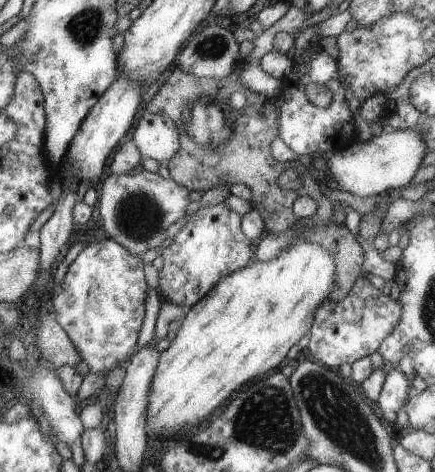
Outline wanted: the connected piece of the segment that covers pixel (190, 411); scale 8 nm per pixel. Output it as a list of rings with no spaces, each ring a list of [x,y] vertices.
[[[299,241],[298,243],[289,244],[277,259],[262,263],[256,260],[247,265],[245,269],[234,272],[229,277],[219,281],[201,301],[185,312],[183,323],[176,333],[174,341],[171,342],[169,348],[160,352],[159,364],[155,369],[146,408],[146,433],[148,436],[155,434],[162,441],[163,438],[175,437],[180,431],[185,431],[185,428],[199,426],[203,420],[207,420],[207,416],[213,414],[213,410],[217,410],[219,406],[225,406],[227,400],[241,386],[255,380],[255,376],[259,376],[263,372],[267,374],[269,370],[275,370],[283,362],[283,358],[287,356],[287,352],[291,350],[293,344],[297,344],[305,334],[310,332],[310,326],[314,324],[315,309],[318,309],[318,306],[329,298],[332,291],[335,267],[334,258],[329,251],[308,241]]]

